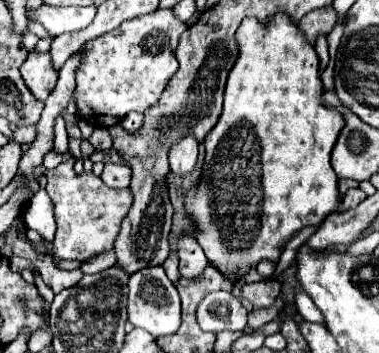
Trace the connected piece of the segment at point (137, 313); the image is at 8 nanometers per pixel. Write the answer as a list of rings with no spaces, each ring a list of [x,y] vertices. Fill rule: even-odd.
[[[161,265],[145,267],[129,277],[129,297],[127,297],[127,315],[135,327],[149,331],[153,337],[171,335],[181,325],[181,303],[175,285],[167,279]]]

